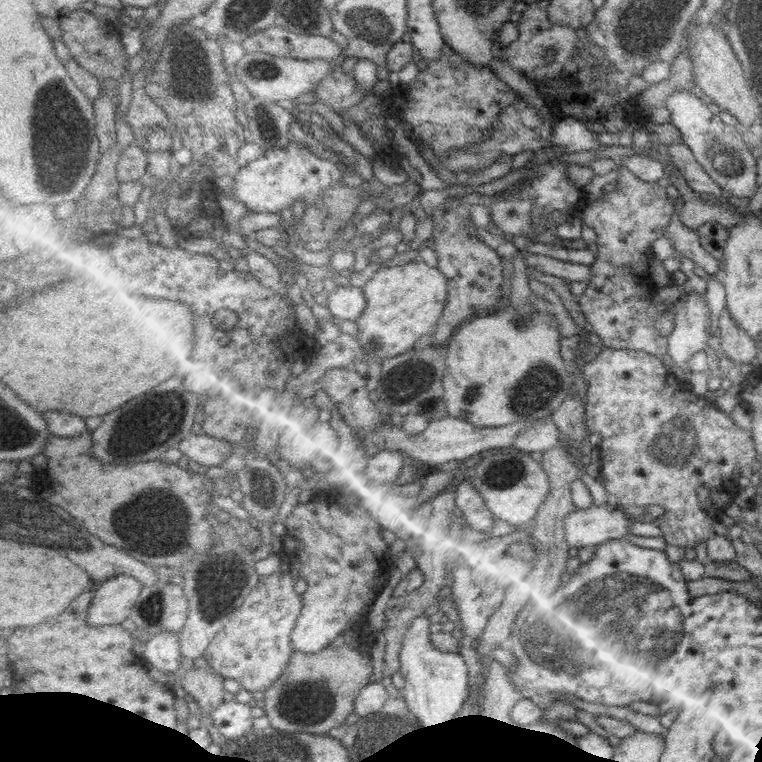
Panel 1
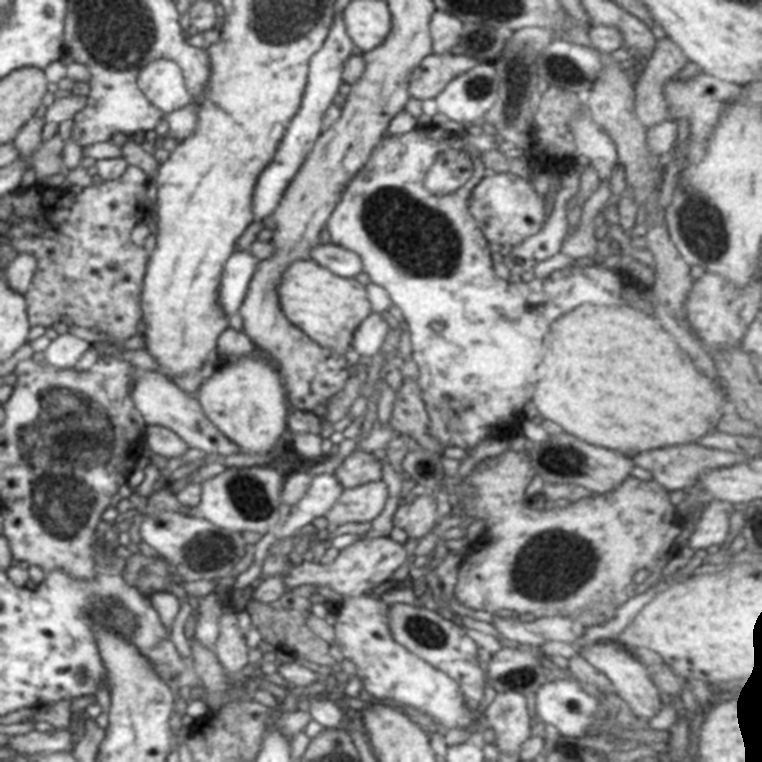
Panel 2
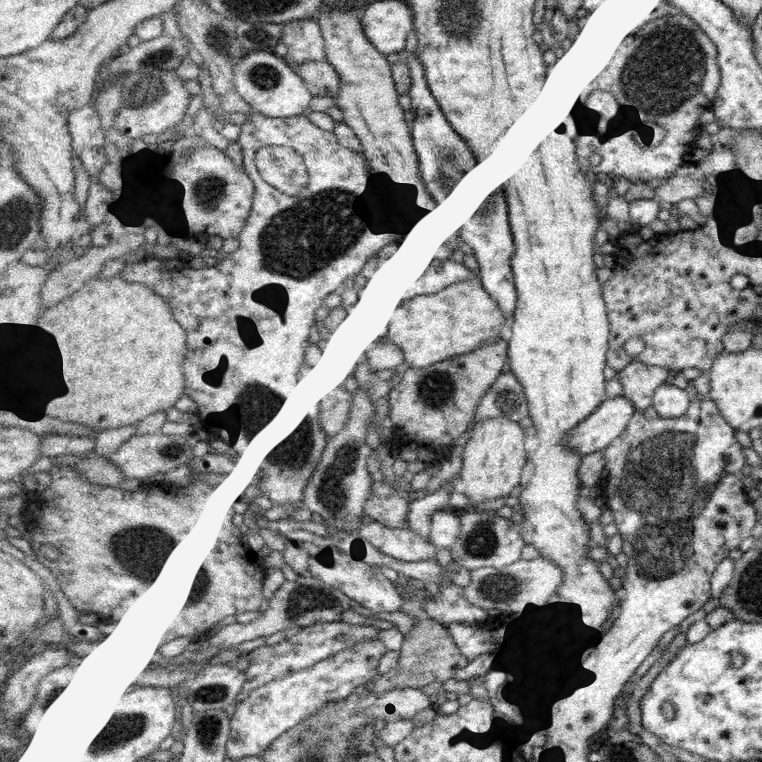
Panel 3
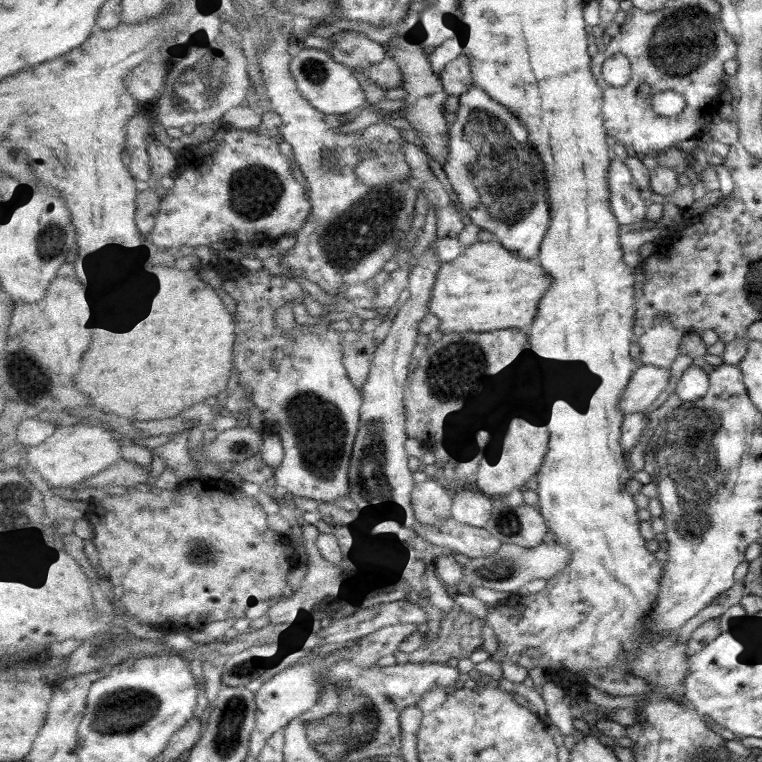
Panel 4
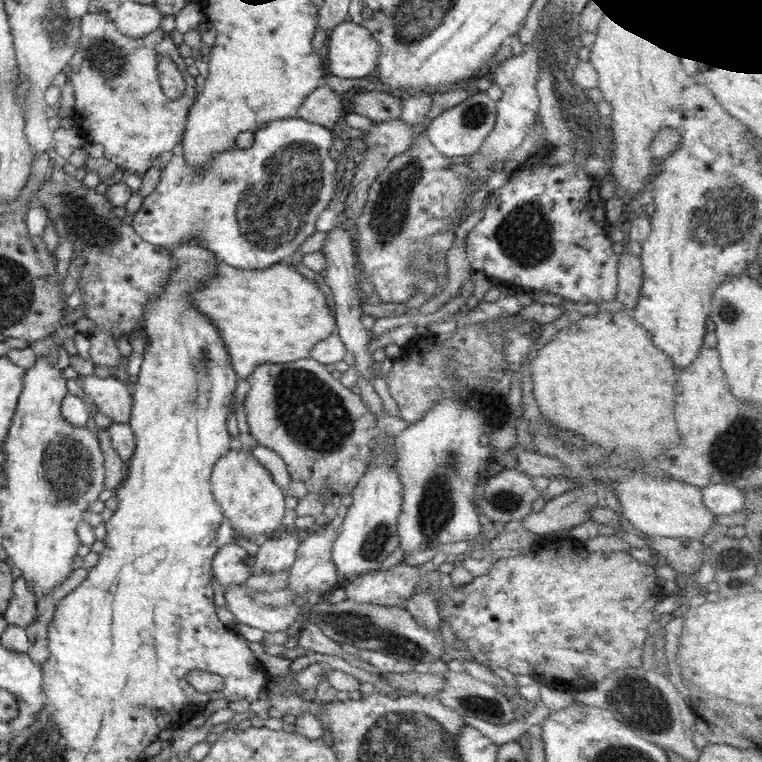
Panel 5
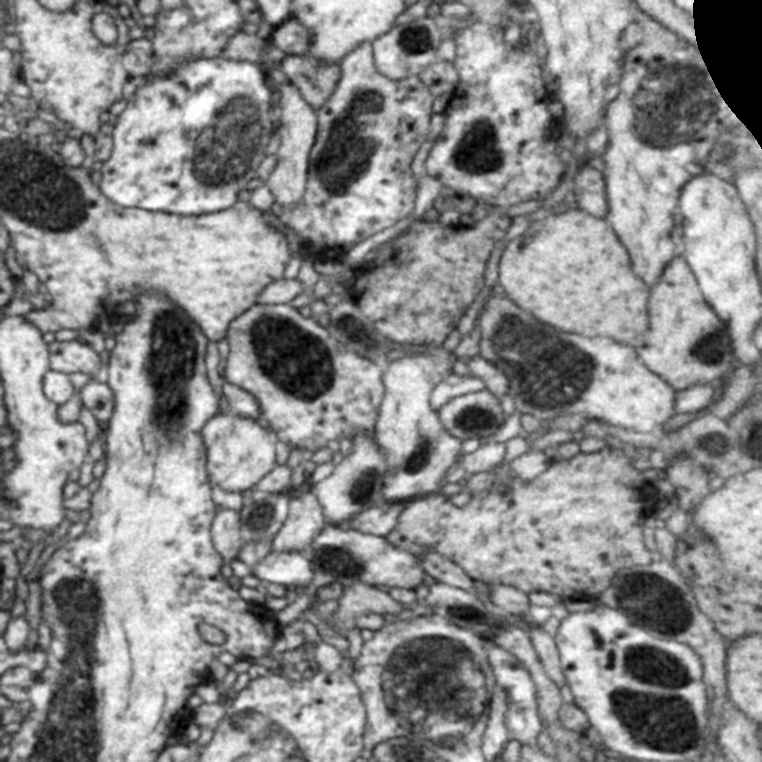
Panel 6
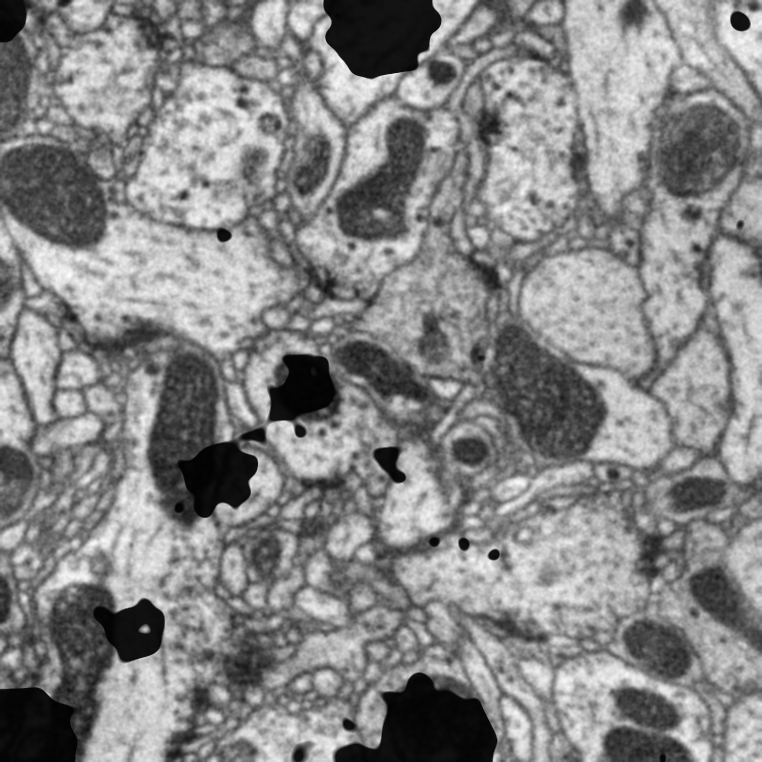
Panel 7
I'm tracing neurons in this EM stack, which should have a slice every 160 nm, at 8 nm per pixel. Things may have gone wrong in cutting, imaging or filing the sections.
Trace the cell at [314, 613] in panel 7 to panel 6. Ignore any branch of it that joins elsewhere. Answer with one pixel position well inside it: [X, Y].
[283, 568]

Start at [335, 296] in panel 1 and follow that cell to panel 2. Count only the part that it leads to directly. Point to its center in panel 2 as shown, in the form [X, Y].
[367, 340]

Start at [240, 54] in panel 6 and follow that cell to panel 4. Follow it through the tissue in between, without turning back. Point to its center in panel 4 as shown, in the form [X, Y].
[456, 79]

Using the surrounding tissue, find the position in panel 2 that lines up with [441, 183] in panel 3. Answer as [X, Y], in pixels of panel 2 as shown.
[292, 171]

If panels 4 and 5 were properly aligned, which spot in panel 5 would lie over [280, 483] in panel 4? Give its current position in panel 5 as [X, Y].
[478, 528]

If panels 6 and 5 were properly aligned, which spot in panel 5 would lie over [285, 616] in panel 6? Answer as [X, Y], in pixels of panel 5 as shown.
[273, 672]

